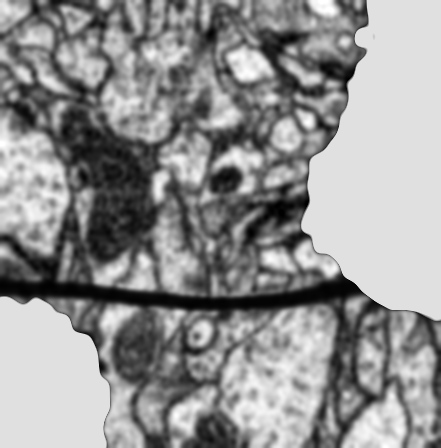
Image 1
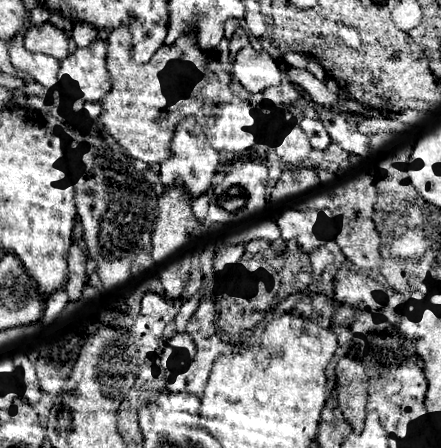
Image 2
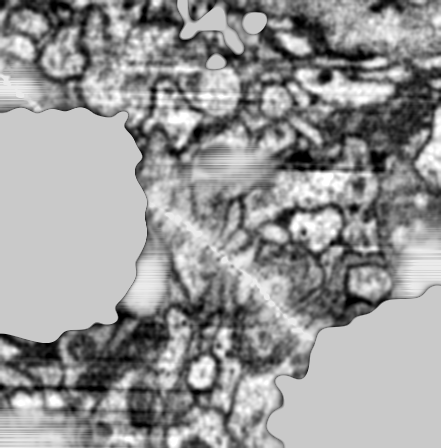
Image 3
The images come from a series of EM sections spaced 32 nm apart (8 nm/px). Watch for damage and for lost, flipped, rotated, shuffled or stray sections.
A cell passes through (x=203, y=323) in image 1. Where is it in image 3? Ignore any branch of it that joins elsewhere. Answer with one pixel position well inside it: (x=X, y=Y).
(x=202, y=376)

